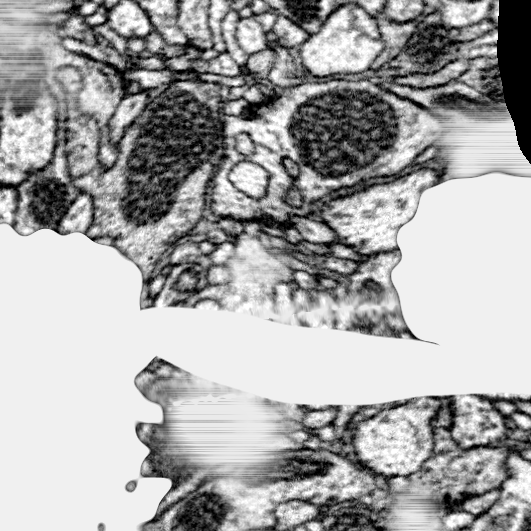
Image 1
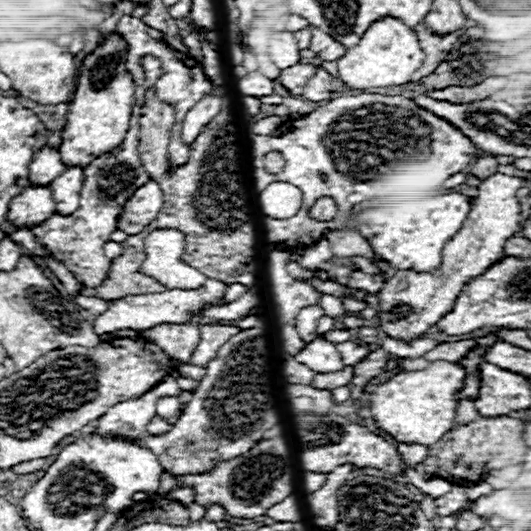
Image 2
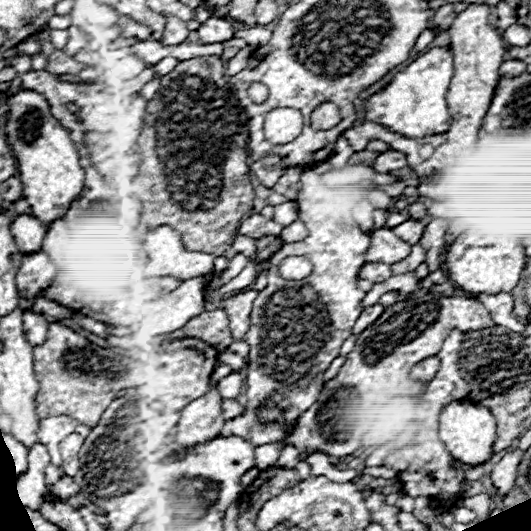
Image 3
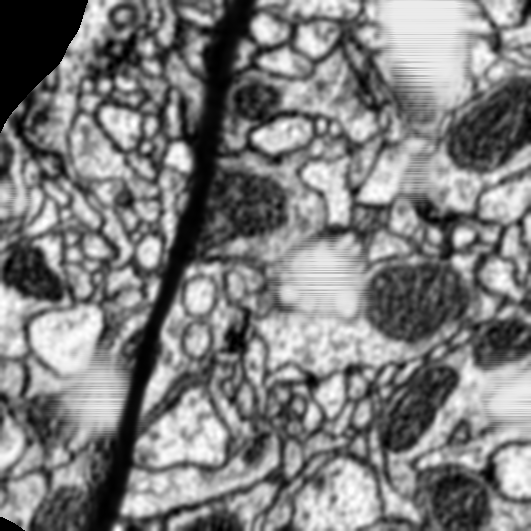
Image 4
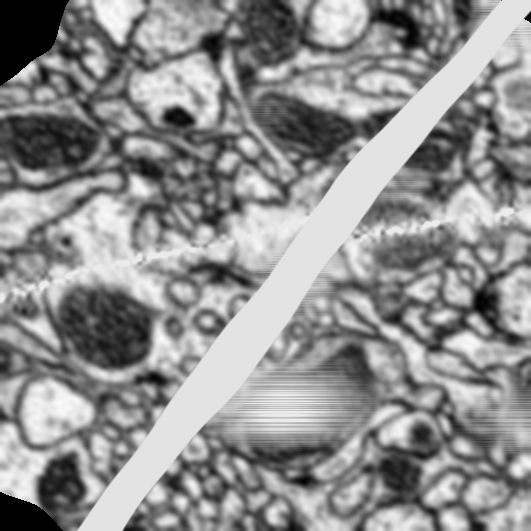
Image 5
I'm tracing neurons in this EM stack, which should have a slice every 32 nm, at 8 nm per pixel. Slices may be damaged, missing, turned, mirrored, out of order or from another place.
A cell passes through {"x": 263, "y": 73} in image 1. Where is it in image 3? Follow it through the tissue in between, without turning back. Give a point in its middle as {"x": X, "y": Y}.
{"x": 243, "y": 6}

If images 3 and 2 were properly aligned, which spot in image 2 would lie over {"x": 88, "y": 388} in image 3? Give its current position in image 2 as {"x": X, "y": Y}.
{"x": 34, "y": 328}

